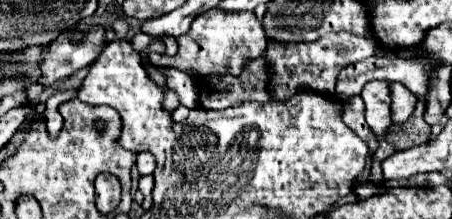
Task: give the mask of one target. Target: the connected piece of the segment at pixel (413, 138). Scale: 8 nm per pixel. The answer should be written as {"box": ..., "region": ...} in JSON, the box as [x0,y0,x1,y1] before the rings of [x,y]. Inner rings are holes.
{"box":[387,99,431,151],"region":[[[417,99],[411,119],[407,119],[407,123],[403,127],[391,127],[391,133],[387,139],[391,139],[391,143],[395,143],[397,151],[415,147],[415,145],[423,145],[431,139],[431,127],[425,123],[423,113],[425,113],[425,101]]]}

